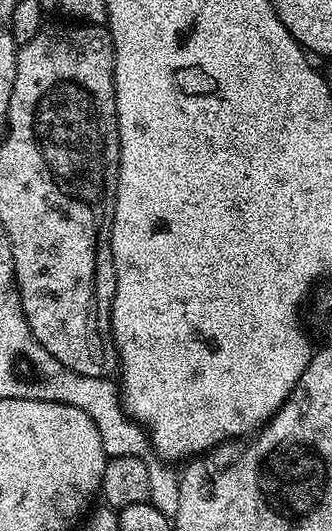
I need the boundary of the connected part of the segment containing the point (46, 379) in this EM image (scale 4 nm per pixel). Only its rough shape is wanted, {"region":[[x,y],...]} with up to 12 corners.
{"region":[[52,355],[37,397],[89,414],[107,459],[152,447],[110,378],[80,376]]}

